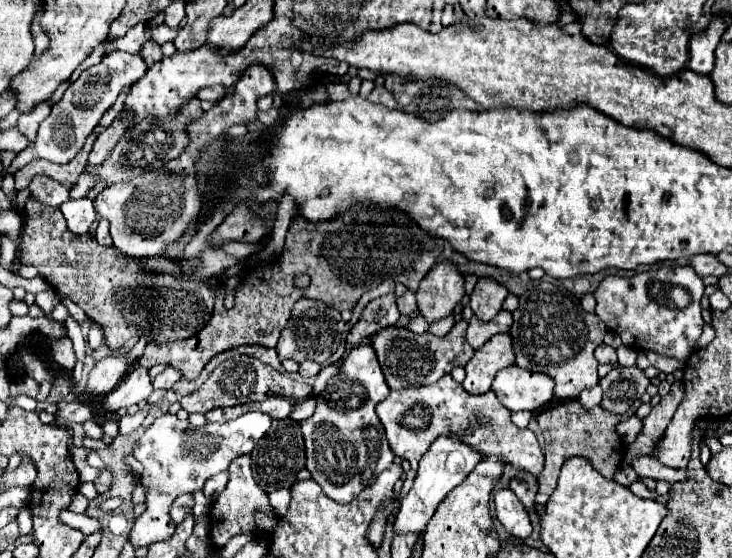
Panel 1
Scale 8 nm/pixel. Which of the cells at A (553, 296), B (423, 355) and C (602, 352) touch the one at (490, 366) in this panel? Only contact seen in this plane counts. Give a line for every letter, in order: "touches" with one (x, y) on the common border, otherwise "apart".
A: touches (512, 347)
B: touches (470, 358)
C: apart

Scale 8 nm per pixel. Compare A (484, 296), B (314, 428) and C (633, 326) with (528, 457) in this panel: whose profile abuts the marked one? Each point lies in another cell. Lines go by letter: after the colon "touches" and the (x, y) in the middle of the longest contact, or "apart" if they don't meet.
A: apart
B: touches (383, 425)
C: apart

